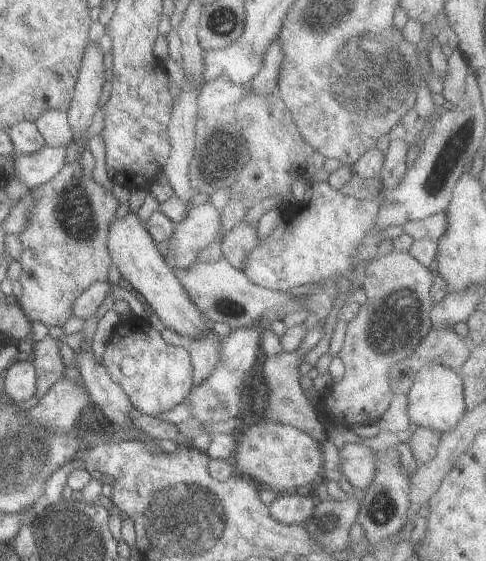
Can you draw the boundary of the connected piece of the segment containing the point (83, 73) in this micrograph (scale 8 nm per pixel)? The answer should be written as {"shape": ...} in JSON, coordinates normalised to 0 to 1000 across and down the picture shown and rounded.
{"shape":[[[183,73],[169,100],[142,189],[134,198],[140,228],[148,235],[146,253],[179,253],[169,242],[202,189],[208,157],[218,146],[216,123],[204,82],[198,75]]]}

